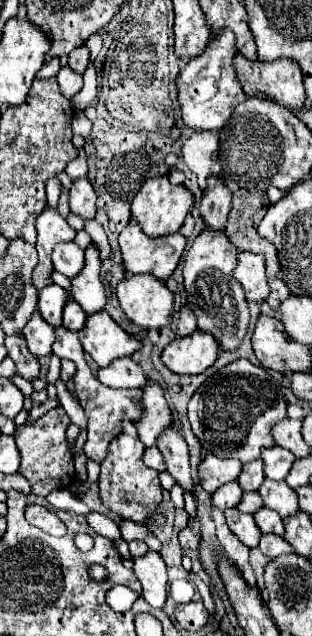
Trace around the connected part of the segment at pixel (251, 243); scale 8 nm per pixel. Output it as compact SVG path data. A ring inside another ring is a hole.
M239 189L237 193L233 193L233 209L229 213L229 223L225 233L229 241L237 245L239 251L261 253L267 261L267 277L275 277L279 271L277 251L269 241L257 235L257 225L265 217L267 207L269 207L267 195Z

